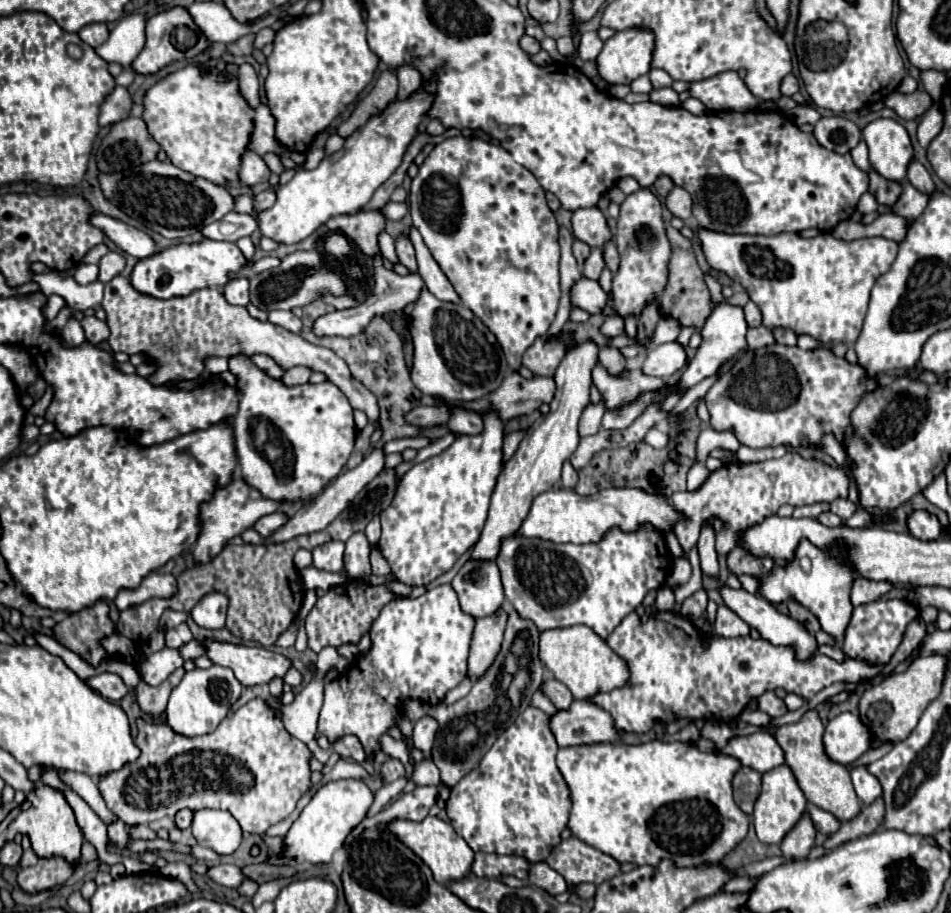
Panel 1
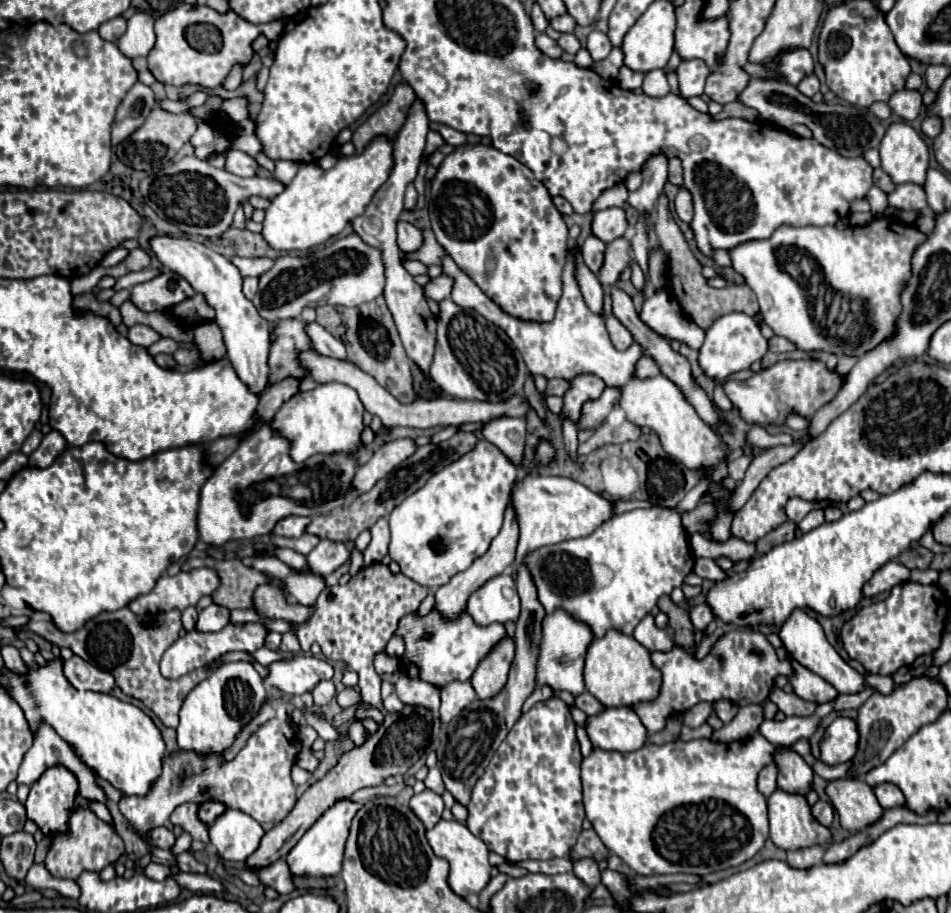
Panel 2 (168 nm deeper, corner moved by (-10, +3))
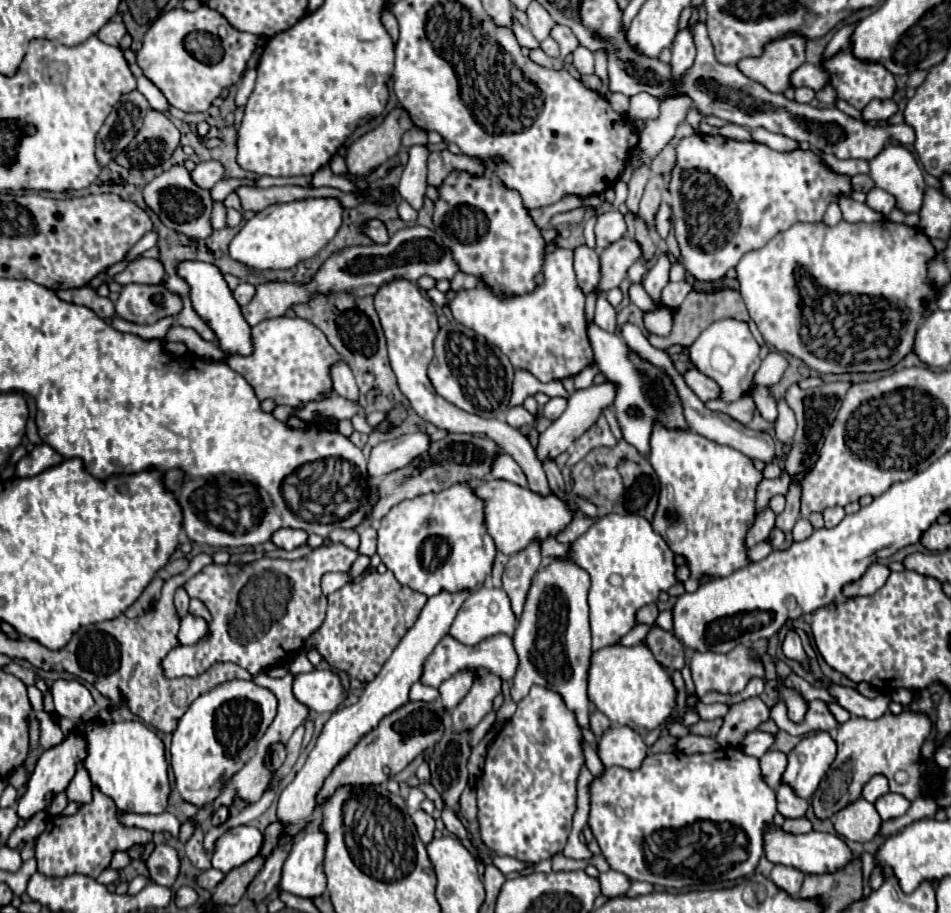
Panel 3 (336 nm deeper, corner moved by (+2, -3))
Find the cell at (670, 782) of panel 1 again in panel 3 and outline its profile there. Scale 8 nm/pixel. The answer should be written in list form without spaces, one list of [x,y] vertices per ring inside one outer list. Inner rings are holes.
[[[722,748],[712,754],[680,754],[680,752],[670,752],[670,754],[650,754],[644,760],[644,766],[640,770],[620,770],[618,766],[606,768],[602,778],[596,778],[590,786],[592,792],[592,810],[588,818],[588,826],[592,828],[594,838],[600,844],[602,854],[606,856],[610,868],[626,874],[630,880],[644,880],[650,884],[658,884],[664,888],[688,888],[688,886],[712,886],[712,884],[722,884],[728,880],[738,880],[754,874],[758,860],[764,854],[764,830],[770,826],[774,814],[776,814],[776,794],[774,790],[762,780],[758,760],[752,756],[746,756],[738,748]]]

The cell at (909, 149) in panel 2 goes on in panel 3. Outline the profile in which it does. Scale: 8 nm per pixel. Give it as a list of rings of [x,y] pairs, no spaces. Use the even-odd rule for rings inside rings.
[[[888,144],[870,160],[870,176],[878,188],[896,198],[896,208],[906,214],[920,212],[926,184],[914,156],[906,148]]]

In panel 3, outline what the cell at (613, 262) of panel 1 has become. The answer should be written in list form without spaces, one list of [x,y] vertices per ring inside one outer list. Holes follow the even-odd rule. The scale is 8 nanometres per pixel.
[[[632,284],[630,286],[630,300],[642,310],[642,312],[654,312],[658,308],[658,304],[646,294],[646,290],[642,288],[642,284]]]

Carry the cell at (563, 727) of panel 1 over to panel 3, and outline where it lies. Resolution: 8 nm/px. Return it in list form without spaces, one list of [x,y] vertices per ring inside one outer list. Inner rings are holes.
[[[612,726],[600,736],[598,756],[606,768],[620,766],[626,770],[638,770],[648,756],[648,746],[632,728]]]

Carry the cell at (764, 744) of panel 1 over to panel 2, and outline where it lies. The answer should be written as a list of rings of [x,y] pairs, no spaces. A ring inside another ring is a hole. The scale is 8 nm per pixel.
[[[776,746],[772,760],[778,766],[778,788],[800,794],[806,794],[810,790],[812,768],[790,746]]]

